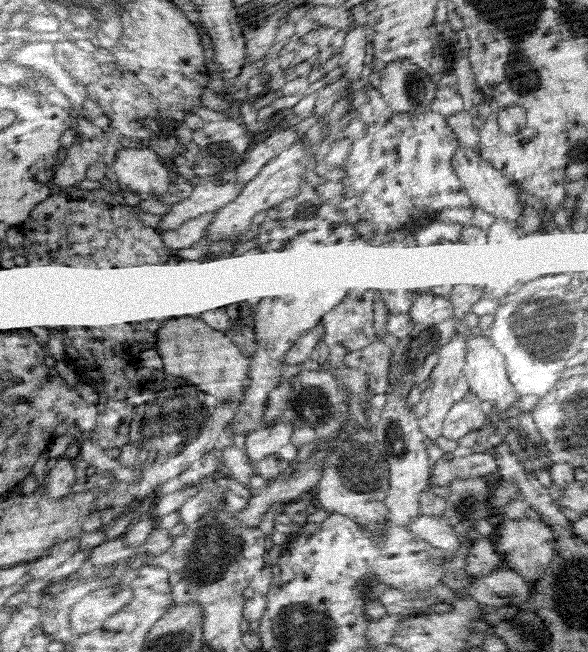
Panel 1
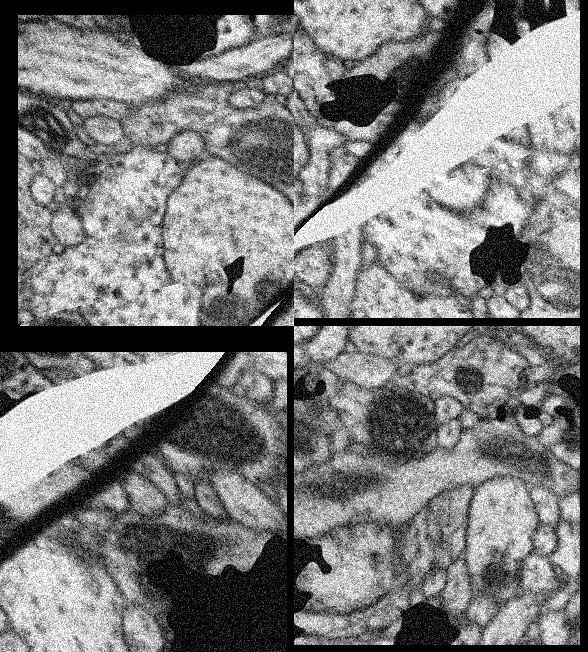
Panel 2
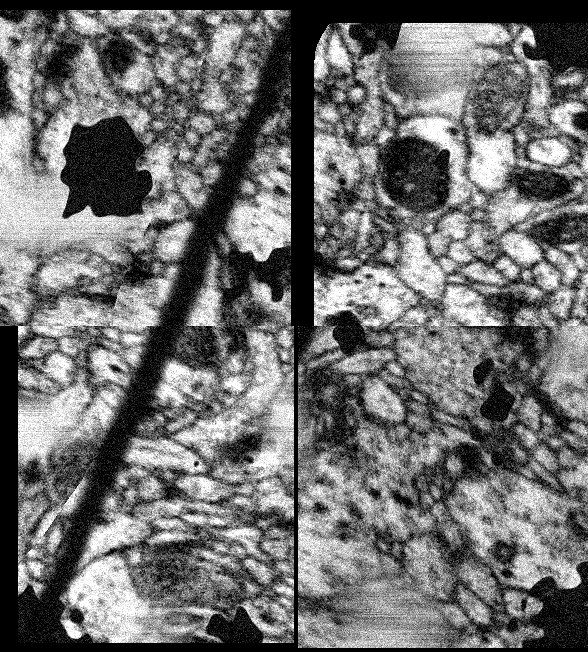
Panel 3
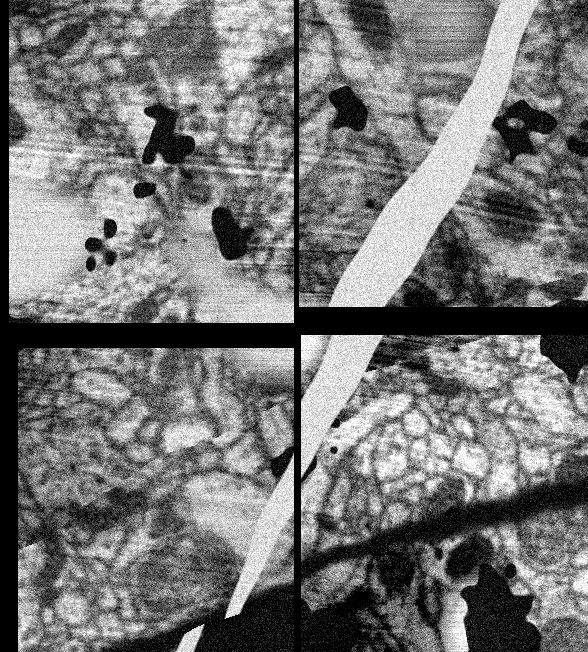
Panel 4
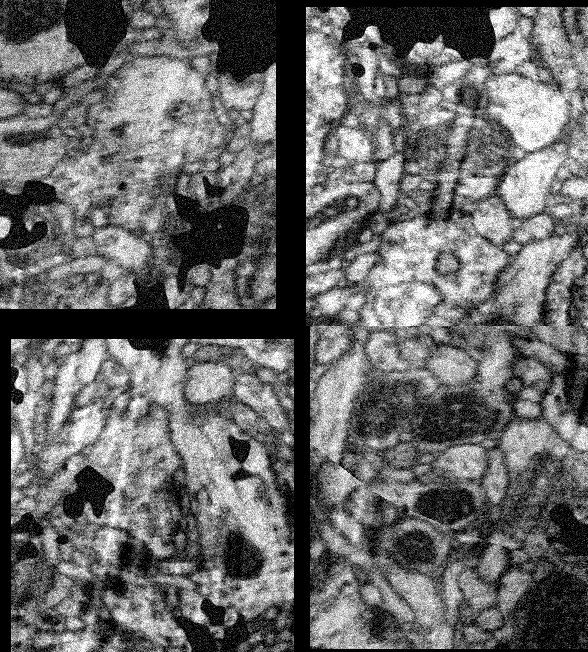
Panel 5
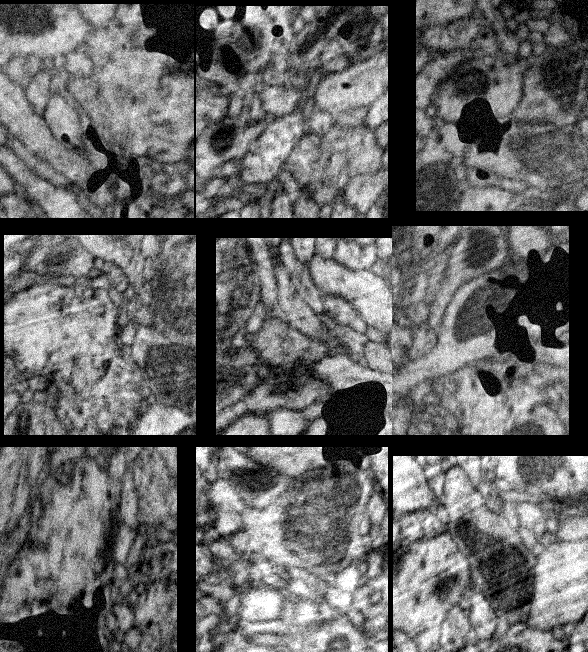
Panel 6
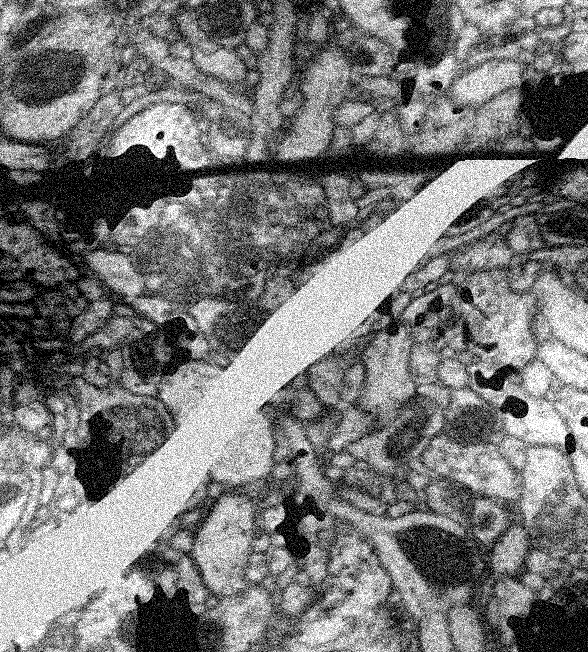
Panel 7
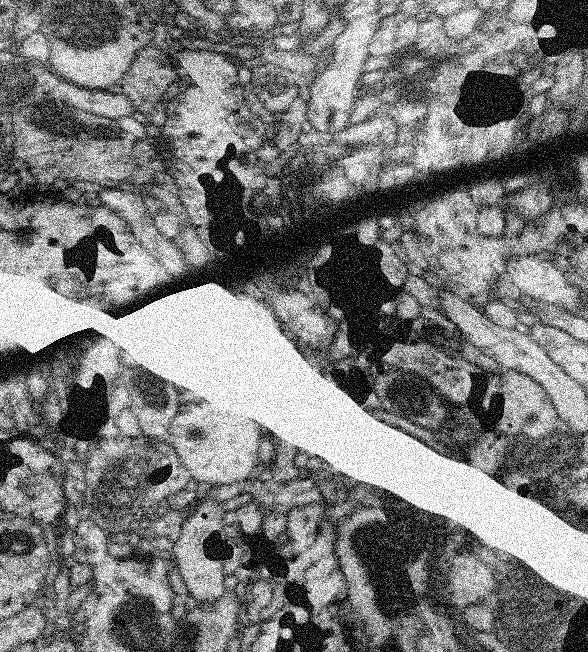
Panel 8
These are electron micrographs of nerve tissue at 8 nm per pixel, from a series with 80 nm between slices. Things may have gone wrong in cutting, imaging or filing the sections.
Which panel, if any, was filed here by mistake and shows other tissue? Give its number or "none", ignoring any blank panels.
2

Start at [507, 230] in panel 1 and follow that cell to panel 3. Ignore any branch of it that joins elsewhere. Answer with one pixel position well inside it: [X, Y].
[453, 225]

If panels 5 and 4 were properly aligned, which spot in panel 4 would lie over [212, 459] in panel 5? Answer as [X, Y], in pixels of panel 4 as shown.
[495, 225]

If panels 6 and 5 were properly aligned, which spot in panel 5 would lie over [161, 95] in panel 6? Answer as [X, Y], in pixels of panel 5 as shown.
[147, 487]

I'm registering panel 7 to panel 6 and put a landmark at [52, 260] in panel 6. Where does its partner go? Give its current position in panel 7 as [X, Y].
[218, 117]

